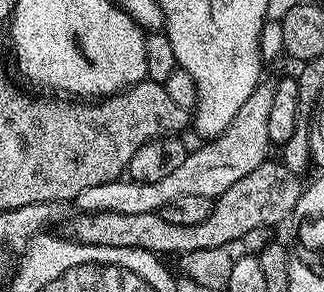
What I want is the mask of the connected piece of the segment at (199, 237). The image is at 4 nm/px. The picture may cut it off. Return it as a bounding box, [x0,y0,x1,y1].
[67,160,303,256]

